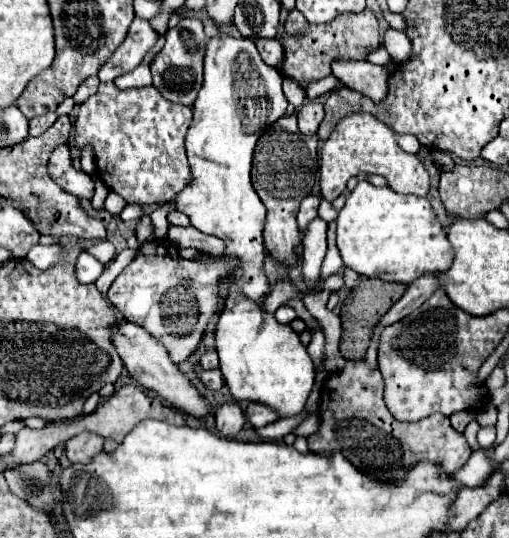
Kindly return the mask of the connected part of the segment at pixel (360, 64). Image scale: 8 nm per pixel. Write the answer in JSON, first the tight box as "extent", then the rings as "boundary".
{"extent":[331,60,387,102],"boundary":[[[335,60],[331,62],[333,76],[347,88],[379,102],[387,96],[387,70],[369,64],[367,60]]]}

